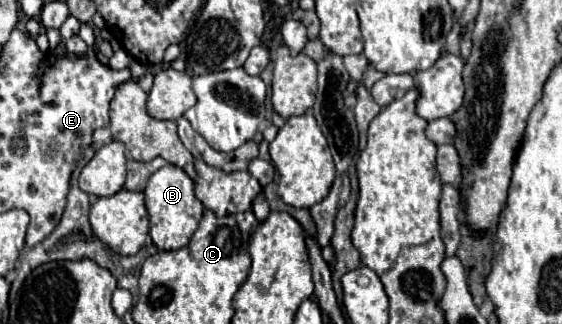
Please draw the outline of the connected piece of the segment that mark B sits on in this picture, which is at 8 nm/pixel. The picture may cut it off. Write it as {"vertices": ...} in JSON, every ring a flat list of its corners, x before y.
{"vertices":[[167,163,165,167,161,167,159,171,155,171,149,177,143,193,145,193,147,211,149,211,149,227,151,227,153,245,163,251,173,251,173,249,185,247,189,243,189,239,193,237,193,233,201,221,203,209,205,209,193,193,191,177,183,169]]}

